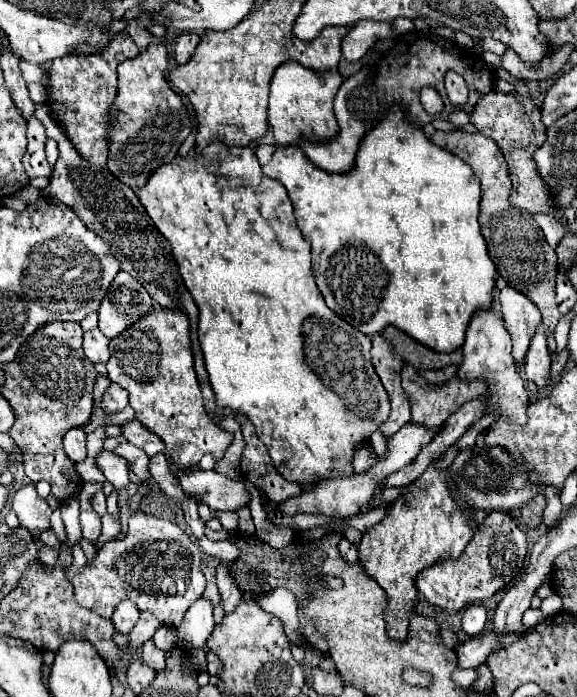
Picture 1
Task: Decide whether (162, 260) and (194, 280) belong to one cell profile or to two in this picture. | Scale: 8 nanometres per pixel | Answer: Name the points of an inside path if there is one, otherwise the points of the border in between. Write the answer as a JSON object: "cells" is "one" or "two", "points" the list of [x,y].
{"cells":"two","points":[[134,189],[139,202],[147,211],[155,228],[159,230],[163,238],[171,245],[171,252],[177,263],[183,284],[191,293],[197,308]]}

